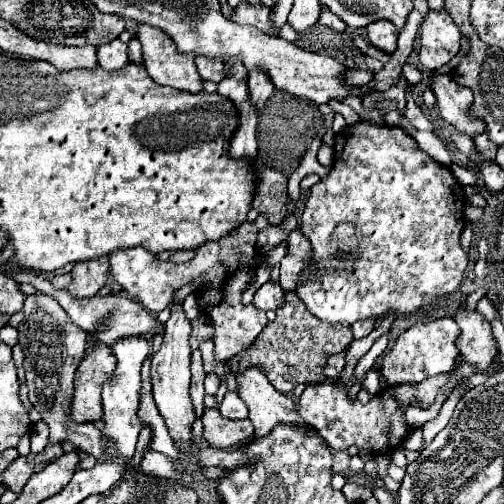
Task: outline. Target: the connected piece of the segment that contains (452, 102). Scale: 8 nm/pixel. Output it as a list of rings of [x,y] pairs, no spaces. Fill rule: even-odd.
[[[450,75],[430,77],[430,87],[436,95],[438,111],[446,123],[470,137],[486,131],[484,121],[476,115],[470,115],[472,91],[468,91],[468,87],[460,87]]]

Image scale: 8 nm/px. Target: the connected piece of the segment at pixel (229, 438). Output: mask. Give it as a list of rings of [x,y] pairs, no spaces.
[[[206,409],[202,415],[204,423],[204,439],[210,447],[226,449],[240,443],[246,443],[254,437],[254,427],[248,419],[244,421],[230,421],[220,415],[218,409]]]

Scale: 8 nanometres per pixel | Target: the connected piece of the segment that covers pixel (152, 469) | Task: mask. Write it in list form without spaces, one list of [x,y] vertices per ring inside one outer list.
[[[148,451],[146,453],[146,457],[142,461],[142,471],[146,475],[158,475],[158,477],[164,477],[164,479],[180,481],[180,475],[172,467],[172,461],[166,455],[156,453],[156,451]]]

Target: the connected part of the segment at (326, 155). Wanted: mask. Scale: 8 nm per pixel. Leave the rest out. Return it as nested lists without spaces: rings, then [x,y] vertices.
[[[322,144],[318,150],[317,159],[325,167],[330,167],[334,161],[334,149],[326,144]]]

